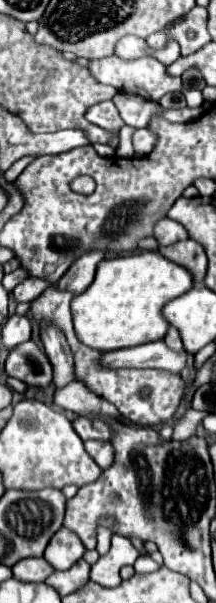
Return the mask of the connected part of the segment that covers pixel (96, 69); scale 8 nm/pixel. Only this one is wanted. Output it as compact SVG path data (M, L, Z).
M109 55L105 59L91 61L89 71L97 77L97 81L113 85L119 91L141 95L141 97L145 97L149 101L159 101L165 93L181 89L181 79L179 77L169 77L167 71L165 71L165 65L159 63L153 57L139 57L139 59L133 59L133 61L123 61L117 55Z

